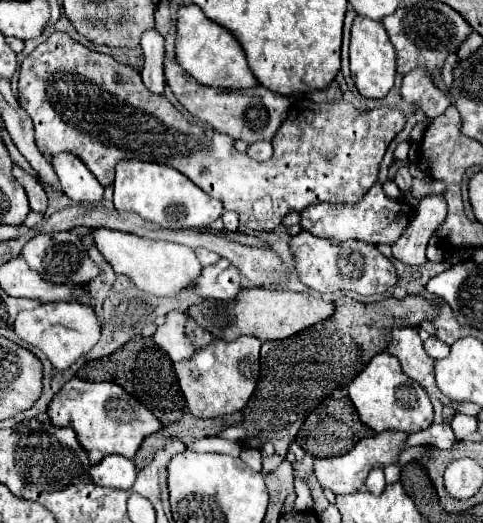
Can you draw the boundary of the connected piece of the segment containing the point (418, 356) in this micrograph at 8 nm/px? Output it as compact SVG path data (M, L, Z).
M411 327L395 329L395 331L393 331L393 341L389 343L387 351L389 351L391 355L395 355L395 357L401 361L401 367L403 367L403 373L405 373L405 375L409 375L409 377L415 379L417 383L421 383L423 389L429 391L429 393L433 393L441 403L447 401L447 399L437 391L435 375L433 375L435 359L425 353L417 329L411 329Z

